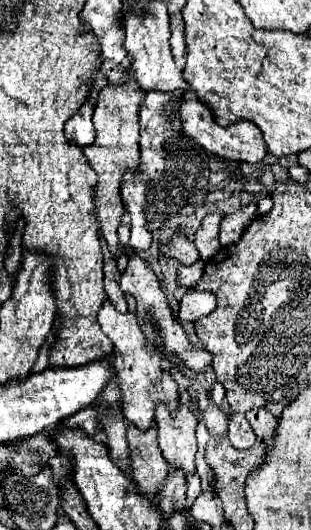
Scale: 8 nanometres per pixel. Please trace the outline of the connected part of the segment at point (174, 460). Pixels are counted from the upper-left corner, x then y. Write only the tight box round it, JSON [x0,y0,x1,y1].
[156,406,198,476]

